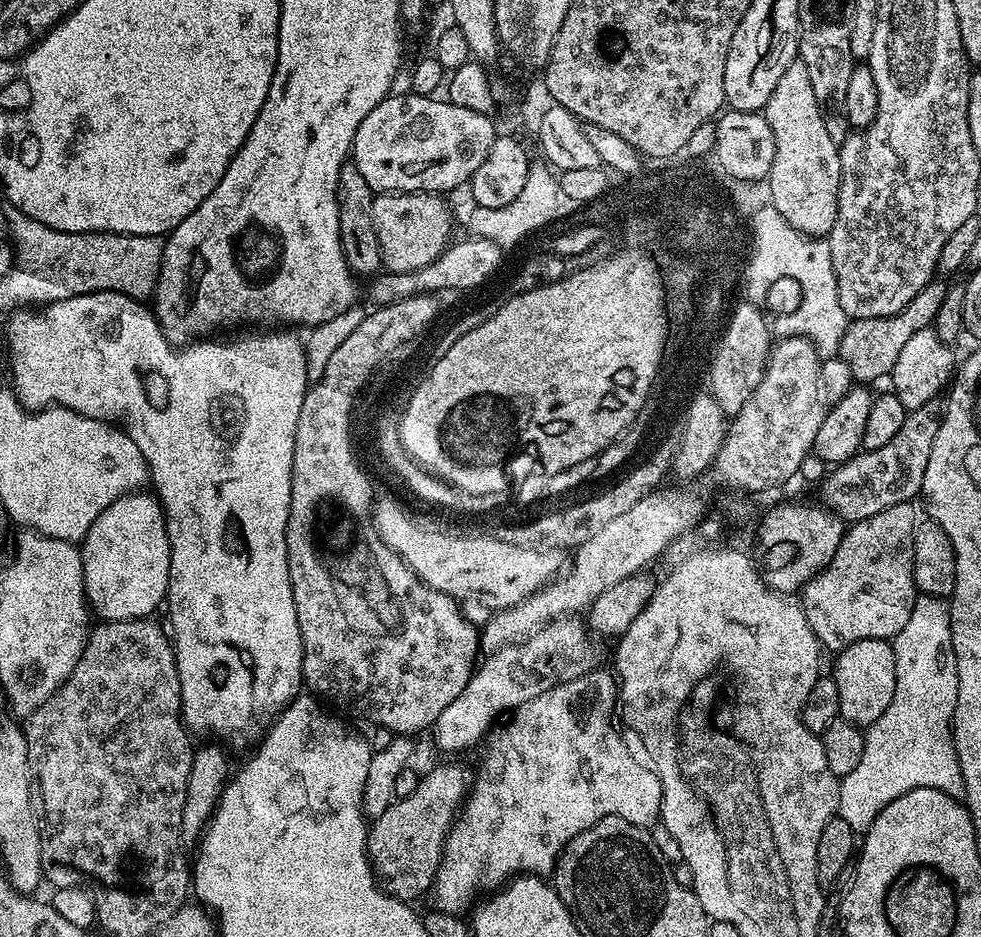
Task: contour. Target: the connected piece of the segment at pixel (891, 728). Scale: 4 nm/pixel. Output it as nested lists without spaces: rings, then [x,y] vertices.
[[[917,595],[914,610],[910,610],[910,619],[890,643],[894,650],[896,675],[894,698],[890,698],[890,706],[886,706],[882,718],[867,725],[862,759],[840,781],[838,815],[846,820],[850,830],[858,834],[867,832],[874,818],[878,818],[878,814],[882,814],[890,802],[902,798],[902,794],[910,794],[910,790],[932,788],[936,792],[950,794],[952,800],[963,801],[964,798],[962,766],[952,737],[954,706],[958,706],[958,662],[950,634],[949,601],[939,596]]]

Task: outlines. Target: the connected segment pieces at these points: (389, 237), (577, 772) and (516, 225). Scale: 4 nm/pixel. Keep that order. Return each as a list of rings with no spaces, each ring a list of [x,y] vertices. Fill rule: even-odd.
[[[386,192],[377,195],[376,201],[374,202],[374,230],[378,234],[378,246],[380,247],[380,258],[383,267],[390,272],[417,272],[422,270],[426,266],[430,266],[430,262],[434,262],[444,253],[445,248],[448,247],[450,241],[453,239],[452,236],[452,212],[443,204],[439,195],[430,192]]]
[[[604,671],[588,672],[584,676],[574,678],[570,682],[562,682],[558,686],[546,690],[546,694],[538,694],[538,698],[530,698],[530,702],[518,706],[507,717],[507,720],[509,719],[508,724],[502,725],[503,723],[501,723],[487,737],[486,743],[483,745],[483,748],[485,747],[484,761],[480,764],[480,773],[477,776],[475,773],[474,779],[470,784],[468,798],[465,800],[463,808],[460,809],[458,819],[452,823],[452,828],[448,832],[448,837],[444,843],[444,853],[440,859],[438,872],[430,889],[430,897],[432,896],[433,902],[436,903],[433,905],[439,911],[449,912],[452,916],[460,916],[473,907],[474,901],[481,895],[479,892],[483,888],[496,890],[501,886],[507,885],[513,878],[525,874],[541,878],[547,877],[555,869],[556,860],[560,857],[560,852],[564,847],[577,834],[586,831],[590,826],[600,823],[601,820],[605,820],[608,816],[617,816],[625,820],[627,824],[647,829],[651,829],[660,820],[660,807],[662,806],[660,779],[643,759],[640,759],[641,761],[636,760],[635,754],[628,752],[623,738],[620,737],[619,730],[612,725],[612,712],[614,716],[618,708],[618,681],[611,671]]]
[[[533,163],[529,167],[526,186],[522,186],[518,198],[514,198],[514,202],[510,202],[508,206],[498,206],[497,208],[473,207],[472,213],[468,216],[469,229],[467,231],[473,236],[494,242],[502,250],[508,250],[508,248],[514,247],[519,240],[520,243],[527,241],[532,232],[547,229],[544,227],[551,220],[558,219],[566,207],[564,195],[560,192],[560,182],[551,167],[545,166],[543,163],[540,164]]]

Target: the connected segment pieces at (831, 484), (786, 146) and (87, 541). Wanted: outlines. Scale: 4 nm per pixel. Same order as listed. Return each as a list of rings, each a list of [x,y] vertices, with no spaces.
[[[929,403],[920,409],[909,411],[902,422],[902,430],[878,450],[861,450],[845,464],[837,464],[823,480],[819,481],[819,499],[825,508],[845,522],[874,518],[890,506],[915,501],[924,491],[926,462],[930,462],[930,450],[934,450],[934,438],[938,434],[941,413]]]
[[[799,58],[790,62],[790,66],[786,66],[782,78],[778,78],[778,86],[774,86],[774,94],[770,94],[770,98],[766,102],[766,106],[762,110],[762,115],[766,118],[766,122],[770,126],[770,130],[774,134],[774,162],[770,166],[766,177],[766,185],[768,184],[768,192],[772,195],[770,200],[771,207],[778,210],[778,214],[782,214],[782,218],[786,218],[786,222],[790,222],[790,226],[794,226],[794,230],[801,232],[803,236],[815,236],[817,238],[827,237],[834,226],[834,218],[838,214],[838,190],[840,189],[840,149],[830,138],[830,134],[826,134],[826,126],[824,125],[824,109],[820,107],[818,98],[814,98],[814,86],[810,86],[810,74],[806,70],[806,66]]]
[[[151,491],[130,492],[118,498],[90,526],[79,545],[84,571],[84,595],[93,613],[100,615],[101,621],[142,620],[153,615],[156,607],[165,603],[168,595],[168,575],[170,574],[170,538],[164,521],[164,507]]]

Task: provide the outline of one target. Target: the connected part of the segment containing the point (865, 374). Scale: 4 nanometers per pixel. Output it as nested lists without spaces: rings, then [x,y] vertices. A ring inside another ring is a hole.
[[[933,278],[917,296],[910,298],[910,302],[906,302],[906,306],[902,306],[902,310],[898,314],[879,316],[878,318],[862,318],[849,323],[846,334],[840,343],[838,355],[846,362],[846,366],[850,366],[853,381],[868,386],[871,385],[871,380],[880,380],[883,376],[885,379],[891,373],[898,354],[905,348],[905,343],[918,330],[929,327],[935,321],[938,306],[942,306],[942,298],[946,298],[948,289],[948,284],[940,280],[943,279]]]

